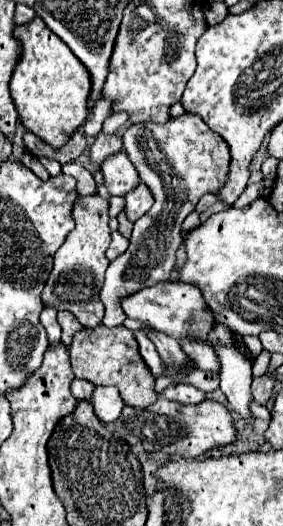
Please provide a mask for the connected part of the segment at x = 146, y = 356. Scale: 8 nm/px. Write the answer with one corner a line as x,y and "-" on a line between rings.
136,332
134,334
136,336
136,342
138,342
138,346
140,346
140,356
142,356
142,360
144,360
144,364
148,366
148,370
150,370
150,374
154,376
154,378
158,378
158,376
164,376
164,372
166,372
166,366
164,366
164,362
162,362
162,358
158,356
158,352
156,352
156,348
154,348
154,344
142,334
142,332

